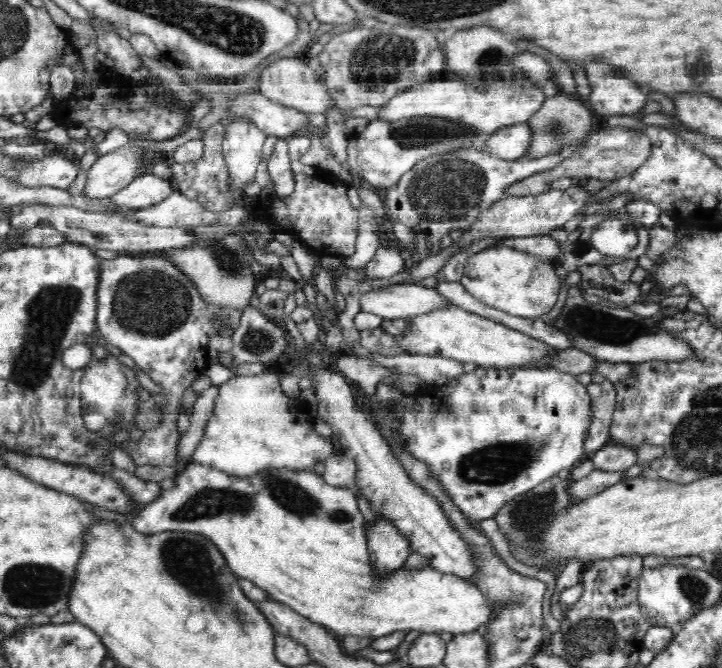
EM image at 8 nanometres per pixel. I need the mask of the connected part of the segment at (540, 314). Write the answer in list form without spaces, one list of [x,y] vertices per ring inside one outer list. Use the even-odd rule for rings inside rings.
[[[497,246],[468,260],[461,283],[470,294],[492,308],[520,318],[545,318],[558,300],[559,280],[558,269],[546,259],[511,246]]]

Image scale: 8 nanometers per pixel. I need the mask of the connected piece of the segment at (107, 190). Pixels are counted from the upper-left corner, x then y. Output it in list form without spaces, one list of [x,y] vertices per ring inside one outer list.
[[[132,144],[120,146],[114,152],[100,156],[89,169],[84,198],[111,197],[138,177],[143,151]]]

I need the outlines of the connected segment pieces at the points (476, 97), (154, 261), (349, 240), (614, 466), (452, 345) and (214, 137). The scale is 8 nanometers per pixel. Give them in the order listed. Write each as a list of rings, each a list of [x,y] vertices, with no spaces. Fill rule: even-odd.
[[[444,74],[442,77],[431,79],[392,96],[390,101],[380,106],[378,120],[384,121],[384,123],[395,123],[396,120],[426,117],[458,123],[476,131],[478,135],[490,136],[502,128],[530,121],[530,118],[540,111],[541,105],[546,100],[547,97],[544,95],[542,87],[539,84],[535,85],[530,80],[522,83],[502,80],[496,84],[490,84],[490,86],[469,86],[462,79],[458,80],[454,74]]]
[[[122,253],[115,259],[101,259],[97,262],[96,288],[96,324],[105,342],[117,346],[123,354],[134,360],[138,369],[148,374],[156,384],[164,386],[166,406],[164,406],[164,422],[162,426],[148,429],[138,441],[122,442],[123,450],[140,466],[177,466],[179,460],[176,456],[176,444],[180,436],[178,432],[178,410],[182,394],[191,387],[198,376],[205,374],[209,366],[208,343],[214,336],[225,331],[231,337],[241,321],[241,312],[233,308],[220,308],[219,305],[202,299],[196,284],[174,263],[166,258],[132,256]],[[214,316],[227,318],[225,325],[218,325],[212,321]]]
[[[296,134],[289,137],[288,151],[292,157],[293,175],[294,175],[294,191],[287,197],[281,198],[276,196],[260,198],[258,203],[253,206],[253,216],[256,220],[273,224],[277,231],[287,231],[292,235],[298,236],[298,241],[307,248],[308,253],[317,256],[338,256],[341,258],[352,256],[355,254],[355,247],[358,236],[358,216],[359,211],[356,210],[349,198],[347,197],[347,186],[340,178],[332,175],[326,170],[320,168],[312,168],[300,162],[300,157],[304,155],[311,146],[308,134]]]
[[[606,442],[593,454],[589,455],[593,462],[594,470],[602,470],[604,472],[618,472],[627,470],[636,464],[635,449],[628,448],[623,444]]]
[[[446,304],[430,309],[429,312],[406,316],[407,327],[396,336],[400,347],[408,353],[440,355],[453,358],[467,365],[480,368],[537,368],[548,366],[548,358],[554,348],[532,338],[522,331],[492,322],[478,314],[468,312],[454,304]]]
[[[214,124],[209,130],[206,130],[202,142],[205,147],[204,155],[200,160],[190,162],[190,164],[172,164],[172,179],[175,189],[187,196],[190,200],[197,200],[204,210],[210,212],[222,212],[234,206],[234,202],[238,200],[244,204],[242,199],[245,197],[240,189],[230,188],[227,191],[220,191],[220,188],[227,182],[229,178],[228,164],[224,160],[222,153],[222,144],[226,134],[226,124]]]

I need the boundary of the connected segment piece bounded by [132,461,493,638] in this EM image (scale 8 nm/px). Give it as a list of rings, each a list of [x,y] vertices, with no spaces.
[[[190,461],[190,466],[178,476],[176,486],[172,490],[164,490],[162,496],[157,496],[153,501],[144,506],[138,514],[134,514],[132,524],[140,533],[166,532],[166,530],[180,530],[180,532],[193,532],[196,535],[204,535],[209,542],[214,543],[230,570],[238,577],[246,578],[254,582],[256,586],[262,588],[267,595],[278,603],[288,604],[295,612],[308,618],[311,622],[320,624],[327,630],[332,630],[340,636],[363,636],[364,638],[380,638],[393,634],[398,630],[405,630],[407,634],[412,630],[422,634],[436,634],[447,632],[452,636],[461,633],[478,631],[482,626],[488,627],[491,624],[493,608],[488,600],[485,600],[484,594],[479,590],[478,584],[469,583],[468,580],[458,579],[456,575],[446,575],[434,569],[434,567],[424,567],[419,569],[399,568],[388,579],[378,579],[372,574],[372,563],[367,547],[367,527],[364,516],[360,513],[358,502],[352,494],[353,490],[346,487],[338,487],[328,484],[322,476],[310,469],[286,469],[286,468],[268,468],[261,469],[253,475],[239,476],[236,473],[224,472],[223,469],[214,468],[205,464]]]

